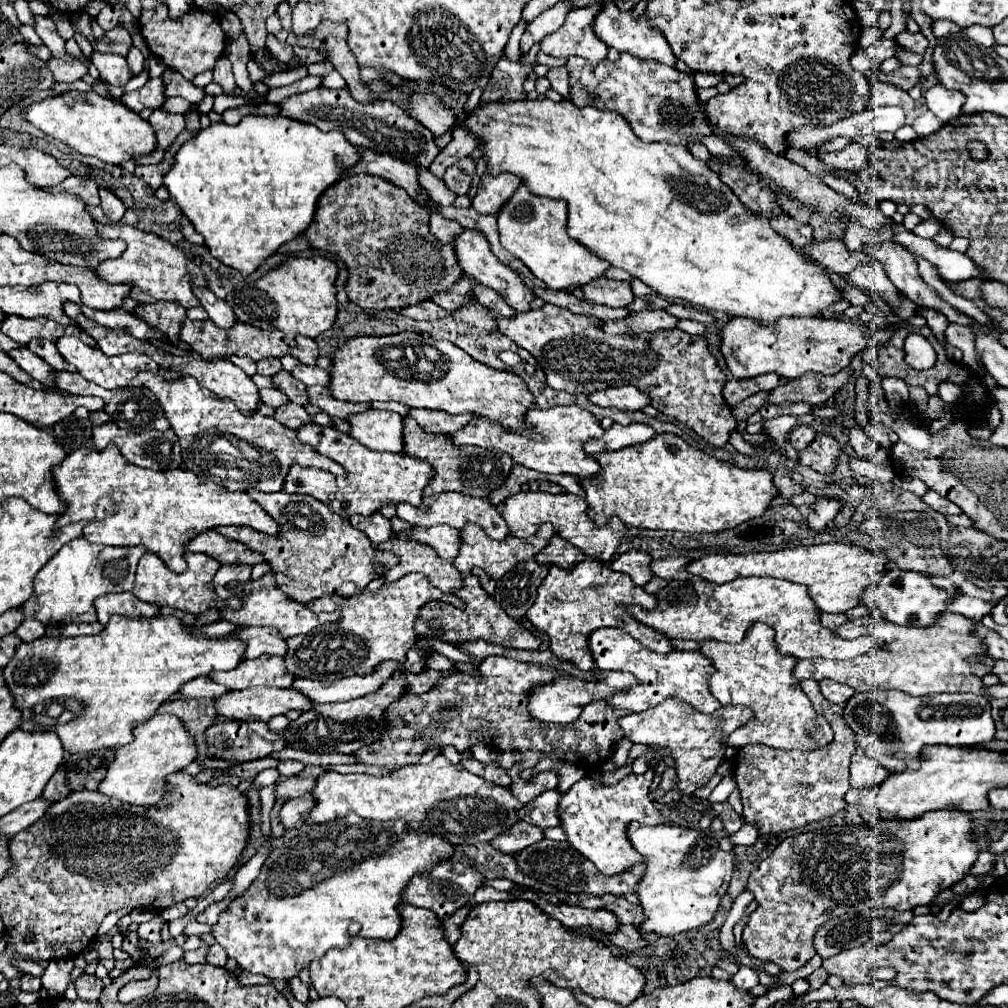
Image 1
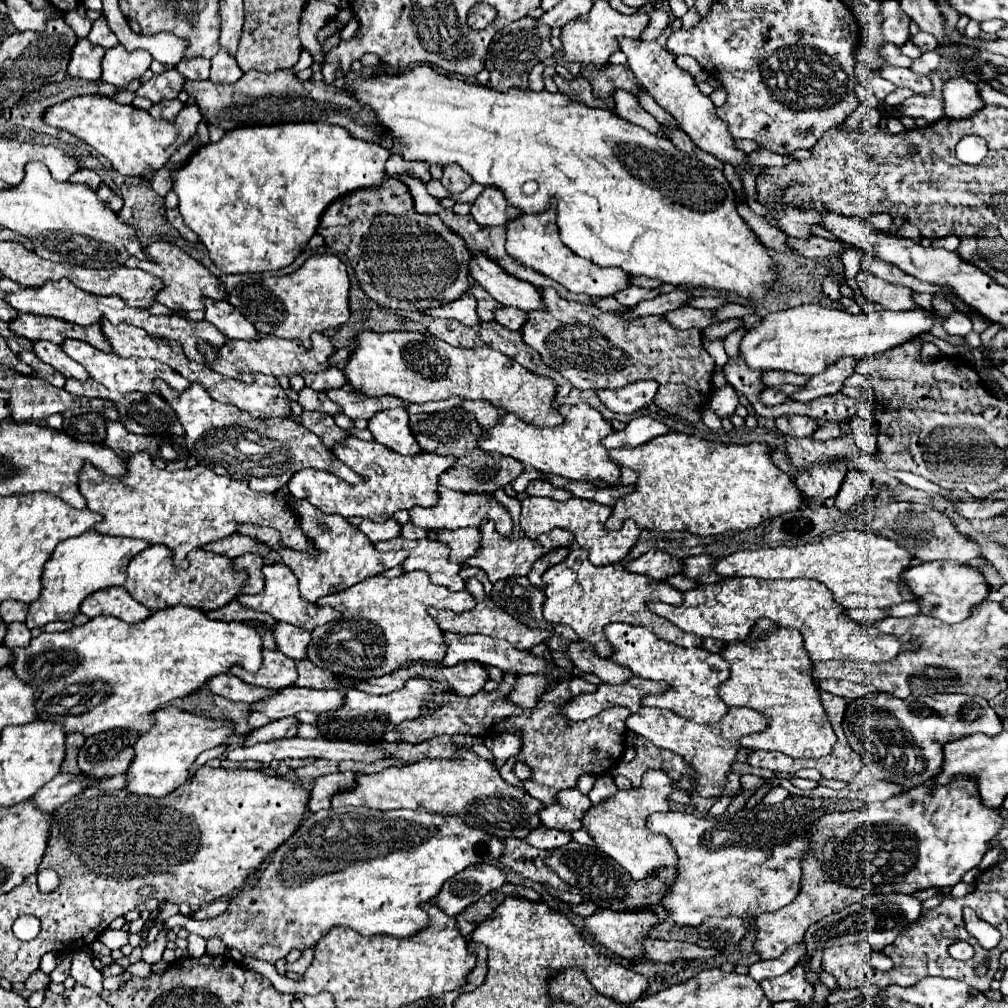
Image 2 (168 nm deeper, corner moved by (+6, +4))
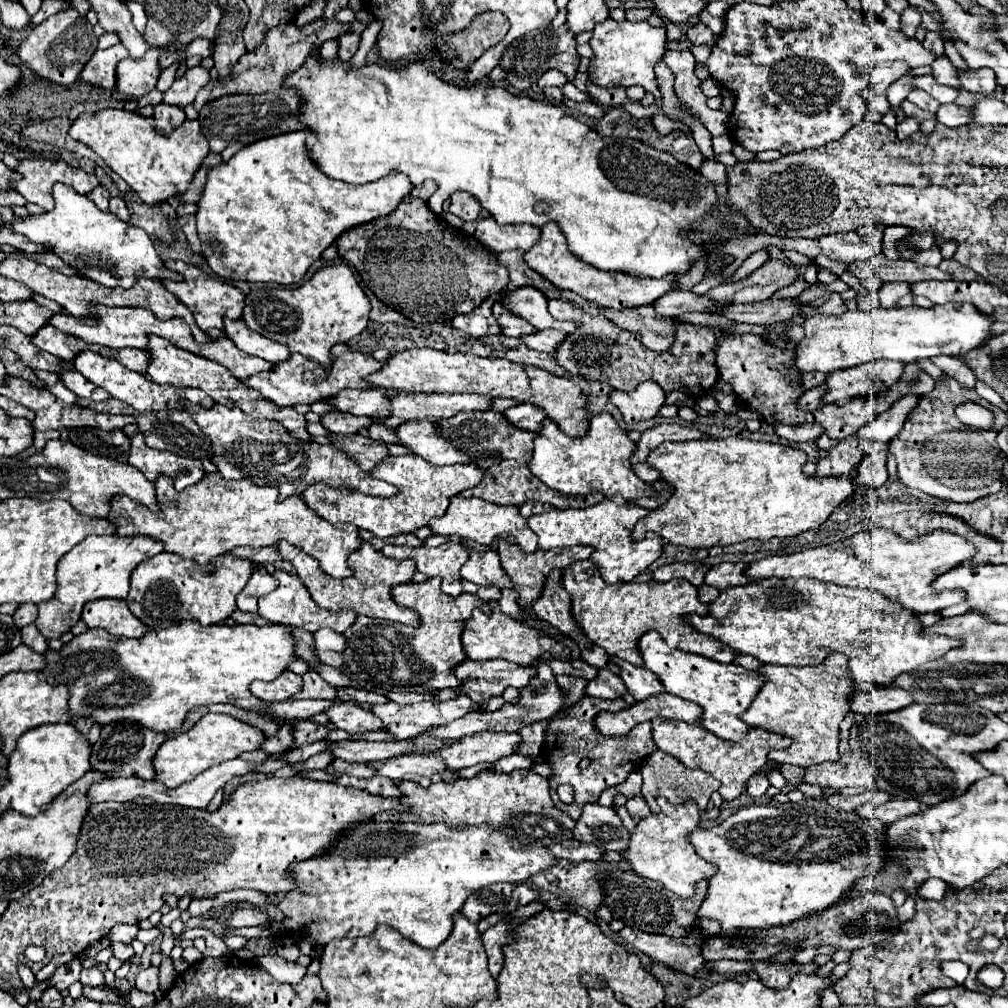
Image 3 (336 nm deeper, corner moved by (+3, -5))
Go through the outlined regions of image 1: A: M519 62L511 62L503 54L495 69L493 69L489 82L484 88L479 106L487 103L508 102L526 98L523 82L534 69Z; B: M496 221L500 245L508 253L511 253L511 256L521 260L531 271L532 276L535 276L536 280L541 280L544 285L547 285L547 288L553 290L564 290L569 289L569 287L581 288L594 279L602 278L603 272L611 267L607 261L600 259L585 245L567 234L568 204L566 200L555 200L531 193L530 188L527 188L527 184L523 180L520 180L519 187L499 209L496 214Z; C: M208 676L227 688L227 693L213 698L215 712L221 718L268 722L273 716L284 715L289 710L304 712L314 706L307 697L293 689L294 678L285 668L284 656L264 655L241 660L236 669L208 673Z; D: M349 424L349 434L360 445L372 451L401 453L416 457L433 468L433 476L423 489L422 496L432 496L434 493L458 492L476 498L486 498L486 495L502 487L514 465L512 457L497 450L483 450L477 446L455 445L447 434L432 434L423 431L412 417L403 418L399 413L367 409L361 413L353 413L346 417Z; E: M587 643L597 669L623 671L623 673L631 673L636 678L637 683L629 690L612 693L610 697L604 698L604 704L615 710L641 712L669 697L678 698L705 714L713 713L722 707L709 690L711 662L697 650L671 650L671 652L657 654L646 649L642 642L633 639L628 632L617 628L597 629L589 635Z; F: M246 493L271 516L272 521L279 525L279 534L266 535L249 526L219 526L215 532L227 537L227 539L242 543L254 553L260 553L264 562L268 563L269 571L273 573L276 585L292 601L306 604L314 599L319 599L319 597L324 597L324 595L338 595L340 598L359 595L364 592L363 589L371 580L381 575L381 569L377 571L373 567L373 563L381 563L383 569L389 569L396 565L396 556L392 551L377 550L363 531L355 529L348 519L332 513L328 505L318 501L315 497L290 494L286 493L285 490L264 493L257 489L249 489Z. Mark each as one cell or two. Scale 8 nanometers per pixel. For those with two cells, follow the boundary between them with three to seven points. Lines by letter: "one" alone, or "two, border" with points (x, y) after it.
A: one
B: one
C: two, border (291, 686), (257, 685), (227, 690)
D: two, border (404, 418), (401, 435), (402, 451)
E: one
F: one

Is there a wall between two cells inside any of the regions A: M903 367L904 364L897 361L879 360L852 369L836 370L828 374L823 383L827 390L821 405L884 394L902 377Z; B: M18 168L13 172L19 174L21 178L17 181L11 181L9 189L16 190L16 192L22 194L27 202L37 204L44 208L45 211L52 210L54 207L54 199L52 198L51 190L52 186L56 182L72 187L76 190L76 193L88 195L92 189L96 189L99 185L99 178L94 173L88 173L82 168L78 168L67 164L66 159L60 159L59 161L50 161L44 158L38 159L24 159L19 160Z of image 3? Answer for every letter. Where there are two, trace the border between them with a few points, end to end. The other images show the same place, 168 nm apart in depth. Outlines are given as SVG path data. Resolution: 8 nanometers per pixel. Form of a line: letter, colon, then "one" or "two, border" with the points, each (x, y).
A: one
B: one

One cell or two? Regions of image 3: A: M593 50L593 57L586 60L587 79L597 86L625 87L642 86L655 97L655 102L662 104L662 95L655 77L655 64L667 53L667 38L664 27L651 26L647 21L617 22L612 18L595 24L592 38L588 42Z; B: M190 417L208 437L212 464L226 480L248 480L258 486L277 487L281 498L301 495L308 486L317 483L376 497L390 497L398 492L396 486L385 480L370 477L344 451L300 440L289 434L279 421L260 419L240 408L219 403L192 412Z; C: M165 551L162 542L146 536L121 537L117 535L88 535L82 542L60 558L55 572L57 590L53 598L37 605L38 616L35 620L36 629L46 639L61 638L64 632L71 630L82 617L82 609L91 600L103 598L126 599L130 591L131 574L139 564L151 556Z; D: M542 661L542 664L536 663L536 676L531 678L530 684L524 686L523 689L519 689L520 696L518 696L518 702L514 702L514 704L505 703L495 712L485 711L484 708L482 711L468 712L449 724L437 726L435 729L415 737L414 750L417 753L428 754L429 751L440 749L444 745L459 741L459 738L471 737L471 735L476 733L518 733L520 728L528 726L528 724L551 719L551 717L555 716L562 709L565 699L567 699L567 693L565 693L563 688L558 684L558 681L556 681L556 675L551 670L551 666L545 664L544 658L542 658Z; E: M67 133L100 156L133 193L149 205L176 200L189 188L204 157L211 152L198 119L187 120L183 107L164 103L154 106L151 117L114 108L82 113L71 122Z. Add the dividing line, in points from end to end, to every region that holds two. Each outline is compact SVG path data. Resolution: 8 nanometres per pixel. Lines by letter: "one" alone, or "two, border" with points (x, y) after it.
A: one
B: one
C: one
D: one
E: two, border (151, 116), (153, 124), (162, 132), (170, 132), (186, 118)

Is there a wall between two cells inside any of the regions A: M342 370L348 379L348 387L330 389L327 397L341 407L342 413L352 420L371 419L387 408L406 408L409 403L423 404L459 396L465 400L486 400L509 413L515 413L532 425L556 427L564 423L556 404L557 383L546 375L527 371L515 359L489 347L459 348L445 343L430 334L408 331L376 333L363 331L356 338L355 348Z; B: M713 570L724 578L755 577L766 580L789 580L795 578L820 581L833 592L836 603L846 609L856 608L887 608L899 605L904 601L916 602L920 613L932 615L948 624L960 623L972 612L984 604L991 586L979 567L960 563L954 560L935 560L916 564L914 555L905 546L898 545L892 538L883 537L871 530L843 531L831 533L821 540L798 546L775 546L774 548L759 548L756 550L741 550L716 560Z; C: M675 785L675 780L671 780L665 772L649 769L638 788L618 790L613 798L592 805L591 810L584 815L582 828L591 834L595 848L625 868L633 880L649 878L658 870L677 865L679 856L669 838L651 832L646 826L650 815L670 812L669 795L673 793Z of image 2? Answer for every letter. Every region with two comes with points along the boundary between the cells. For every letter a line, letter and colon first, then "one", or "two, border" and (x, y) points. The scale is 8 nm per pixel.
A: two, border (348, 387), (358, 389), (363, 393), (369, 393), (373, 396), (389, 394), (408, 403)
B: two, border (914, 563), (904, 572), (902, 577), (908, 588), (916, 595), (916, 601)
C: one

